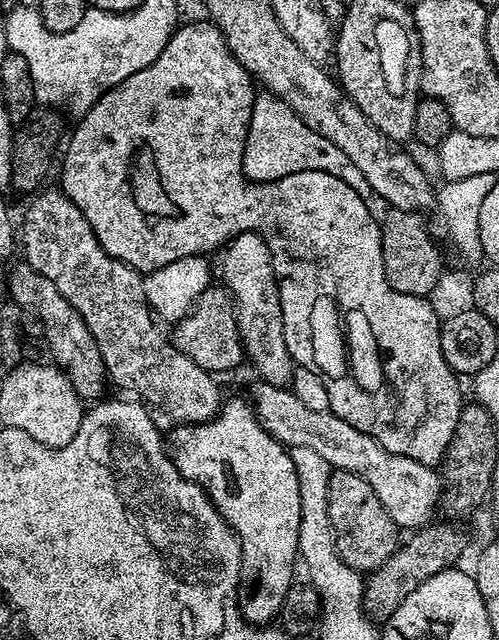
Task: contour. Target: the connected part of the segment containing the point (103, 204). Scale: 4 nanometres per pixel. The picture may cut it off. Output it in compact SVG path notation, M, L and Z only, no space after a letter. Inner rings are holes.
M212 21L204 22L182 22L167 41L163 53L159 53L159 57L155 57L155 61L151 61L147 69L139 69L139 73L131 73L127 81L103 93L88 113L76 120L77 128L74 129L70 139L68 136L63 147L65 160L61 163L60 190L64 191L65 196L83 213L83 217L87 217L95 237L98 238L106 253L140 273L163 269L163 265L171 265L171 261L179 257L205 255L216 247L224 248L230 239L234 239L244 231L254 231L256 235L261 235L265 244L269 246L269 252L273 258L273 272L277 278L277 288L283 309L283 337L287 341L287 353L291 353L294 364L303 369L316 371L320 375L321 380L327 385L329 410L343 417L343 421L375 437L375 441L379 441L379 445L383 445L387 453L399 453L403 457L411 457L411 461L419 461L423 465L436 468L445 458L445 451L451 445L451 437L455 433L455 425L459 425L459 413L463 406L461 387L457 384L460 383L459 377L443 357L442 320L437 319L437 311L429 304L428 298L399 293L389 287L383 269L381 223L369 212L370 204L366 199L359 197L350 185L341 183L340 180L325 172L310 171L300 176L301 195L276 195L275 192L269 191L273 189L267 189L266 184L250 182L246 178L243 157L255 96L255 89L253 89L255 80L248 71L243 69L243 65L239 65L239 61L231 53L217 24Z

